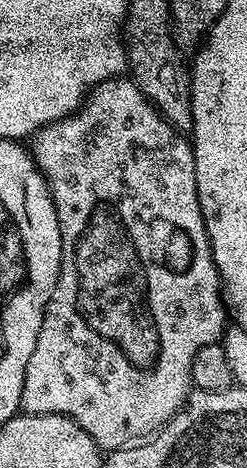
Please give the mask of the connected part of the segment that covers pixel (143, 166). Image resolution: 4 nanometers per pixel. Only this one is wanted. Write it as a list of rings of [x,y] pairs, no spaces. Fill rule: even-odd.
[[[123,75],[93,86],[74,113],[40,127],[29,143],[31,158],[35,160],[39,172],[47,178],[47,187],[51,190],[51,198],[57,211],[61,227],[61,271],[54,298],[45,307],[45,315],[41,319],[41,335],[37,335],[37,347],[33,347],[29,367],[25,367],[21,409],[23,413],[61,415],[73,419],[91,436],[100,450],[126,449],[128,445],[150,438],[183,408],[187,394],[193,389],[191,364],[197,351],[201,351],[201,347],[206,345],[216,344],[229,325],[229,313],[221,292],[219,272],[213,263],[209,235],[197,199],[195,151],[192,142],[153,108],[151,100],[135,86],[134,81]]]

